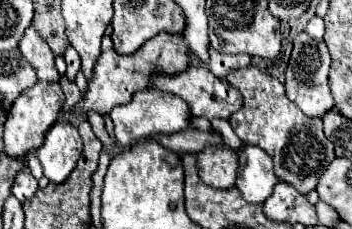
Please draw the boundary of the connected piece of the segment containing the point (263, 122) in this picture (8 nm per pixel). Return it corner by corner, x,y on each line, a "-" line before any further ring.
255,65
233,69
225,79
243,95
243,107
229,117
237,137
267,151
275,163
275,175
279,181
293,185
303,195
313,191
327,165
335,159
333,143
323,135
323,121
319,117
303,115
299,107
287,99
283,83

